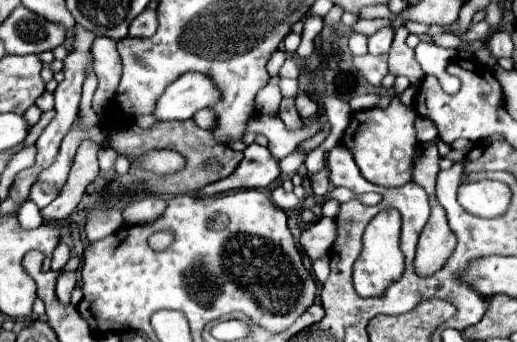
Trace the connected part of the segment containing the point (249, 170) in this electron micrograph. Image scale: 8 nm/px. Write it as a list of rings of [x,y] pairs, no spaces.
[[[254,142],[244,150],[242,162],[228,178],[222,178],[218,182],[204,186],[198,194],[212,196],[212,194],[228,192],[228,190],[238,190],[238,188],[266,188],[274,184],[278,178],[280,178],[278,160],[270,154],[268,148],[258,146]]]

